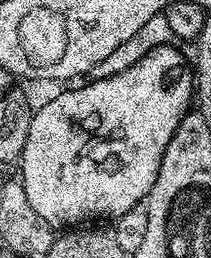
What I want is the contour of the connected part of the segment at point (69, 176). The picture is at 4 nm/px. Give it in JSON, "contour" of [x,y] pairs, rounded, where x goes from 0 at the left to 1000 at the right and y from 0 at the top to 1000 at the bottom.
{"contour":[[[834,174],[754,182],[692,221],[673,221],[654,240],[626,244],[592,275],[564,275],[555,291],[507,291],[493,306],[431,314],[403,337],[360,337],[346,353],[303,353],[289,368],[251,376],[232,399],[209,399],[194,415],[166,419],[152,465],[142,469],[142,516],[123,531],[123,578],[104,578],[95,628],[85,636],[90,674],[123,733],[123,767],[142,779],[142,798],[161,806],[161,826],[199,841],[199,857],[232,864],[256,888],[322,888],[346,872],[398,872],[412,849],[512,849],[597,826],[597,810],[635,810],[668,798],[697,775],[711,733],[749,686],[749,655],[768,640],[768,609],[787,593],[787,562],[825,531],[844,484],[891,442],[919,399],[919,275],[872,233],[863,202]]]}

